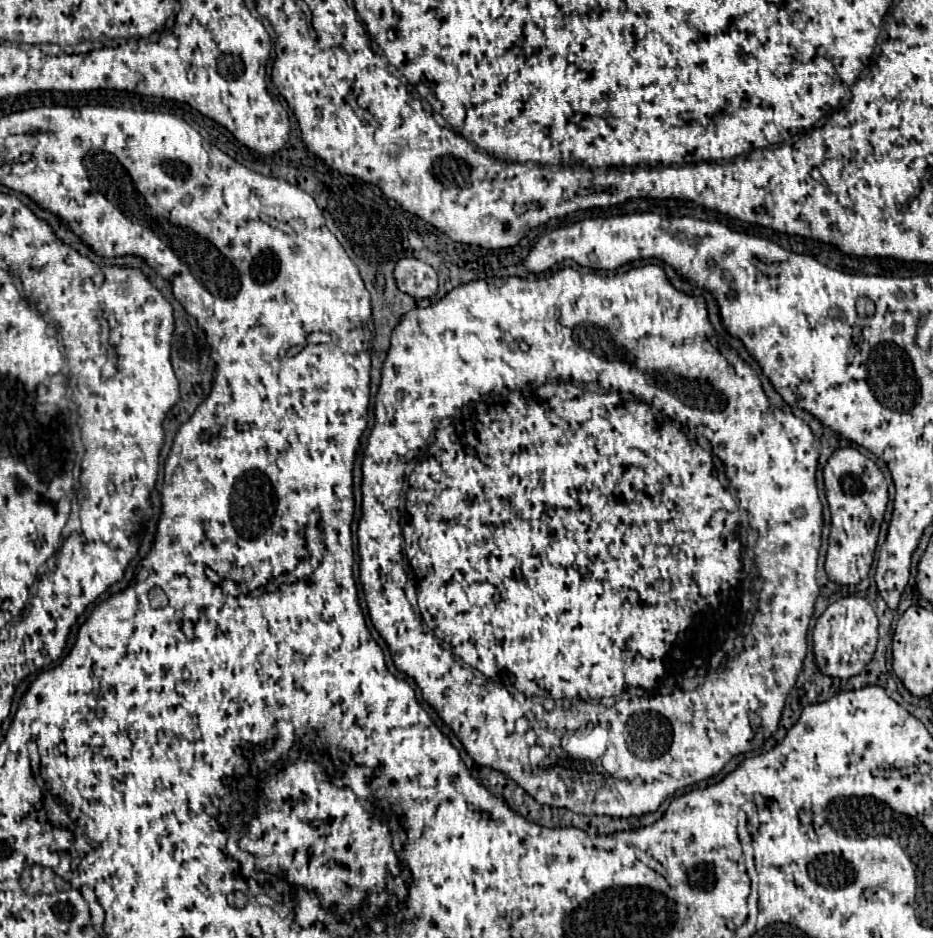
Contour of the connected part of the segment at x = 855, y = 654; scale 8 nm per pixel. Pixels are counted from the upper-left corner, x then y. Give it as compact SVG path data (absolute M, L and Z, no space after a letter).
M842 597L834 601L816 621L812 641L816 665L824 675L848 679L850 675L860 673L876 651L878 617L874 613L874 607L864 597Z

